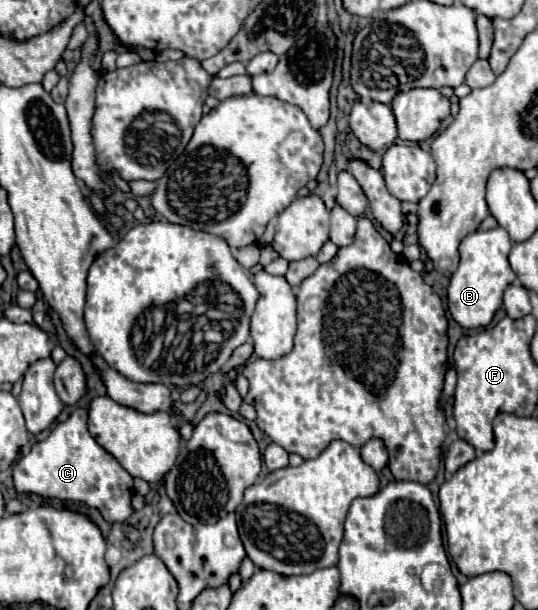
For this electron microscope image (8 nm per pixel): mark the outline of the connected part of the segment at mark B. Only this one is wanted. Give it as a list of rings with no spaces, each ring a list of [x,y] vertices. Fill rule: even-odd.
[[[495,227],[489,231],[475,231],[467,235],[461,245],[461,263],[459,269],[451,275],[447,299],[449,299],[449,313],[451,317],[467,329],[485,327],[493,321],[495,311],[501,307],[503,291],[515,281],[515,271],[511,269],[507,255],[511,251],[511,239],[503,227]]]

